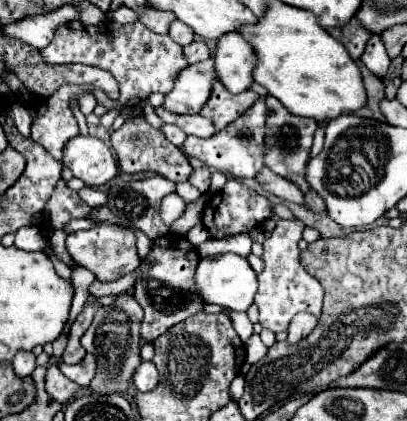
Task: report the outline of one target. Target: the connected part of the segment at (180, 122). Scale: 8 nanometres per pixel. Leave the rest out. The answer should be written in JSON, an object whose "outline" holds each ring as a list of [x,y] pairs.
{"outline":[[[155,108],[155,114],[163,120],[163,122],[169,122],[169,124],[175,124],[179,126],[185,134],[193,134],[193,136],[199,136],[199,138],[207,138],[207,136],[215,136],[215,128],[211,126],[211,120],[199,116],[199,114],[185,114],[185,116],[177,116],[177,114],[171,114],[167,112],[165,108]]]}

